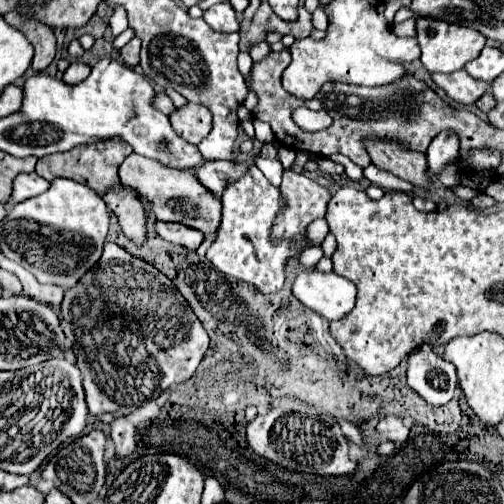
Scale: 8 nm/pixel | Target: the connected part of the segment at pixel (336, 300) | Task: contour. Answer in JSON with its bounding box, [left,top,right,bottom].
[293,271,355,321]

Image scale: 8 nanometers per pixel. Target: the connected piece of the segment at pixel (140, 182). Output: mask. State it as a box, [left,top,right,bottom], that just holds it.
[119,153,221,233]

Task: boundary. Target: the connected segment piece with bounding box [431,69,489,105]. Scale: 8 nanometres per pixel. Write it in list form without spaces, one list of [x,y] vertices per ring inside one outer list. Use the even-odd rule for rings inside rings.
[[[459,69],[455,73],[447,73],[447,75],[433,73],[431,77],[439,87],[443,87],[447,91],[447,95],[453,101],[463,103],[463,105],[475,103],[489,89],[487,83],[481,83],[479,79],[473,79],[465,69]]]

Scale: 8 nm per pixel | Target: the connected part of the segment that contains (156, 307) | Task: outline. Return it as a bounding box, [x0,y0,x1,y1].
[61,243,209,415]

